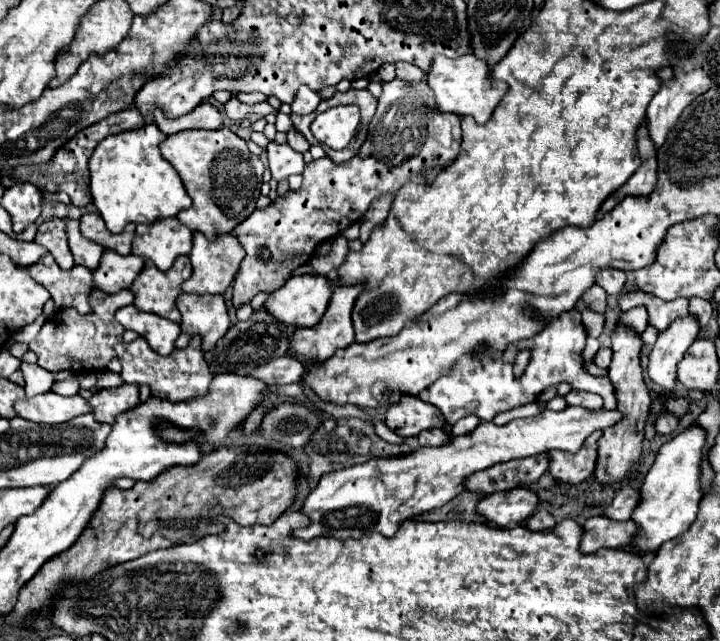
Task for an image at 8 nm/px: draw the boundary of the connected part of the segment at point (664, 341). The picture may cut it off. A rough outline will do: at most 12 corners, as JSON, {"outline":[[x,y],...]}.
{"outline":[[693,314],[673,320],[649,354],[649,376],[673,388],[677,364],[699,336]]}

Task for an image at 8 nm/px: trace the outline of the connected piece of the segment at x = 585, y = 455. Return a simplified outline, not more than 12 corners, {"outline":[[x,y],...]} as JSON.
{"outline":[[591,434],[575,452],[553,450],[549,472],[555,480],[579,484],[597,462],[597,440]]}

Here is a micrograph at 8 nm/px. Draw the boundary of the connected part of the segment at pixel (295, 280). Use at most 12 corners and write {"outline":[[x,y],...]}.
{"outline":[[293,276],[265,310],[295,328],[327,310],[325,276]]}

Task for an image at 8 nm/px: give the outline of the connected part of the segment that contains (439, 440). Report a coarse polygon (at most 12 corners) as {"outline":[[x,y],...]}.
{"outline":[[442,428],[422,431],[420,446],[440,446],[453,436]]}

